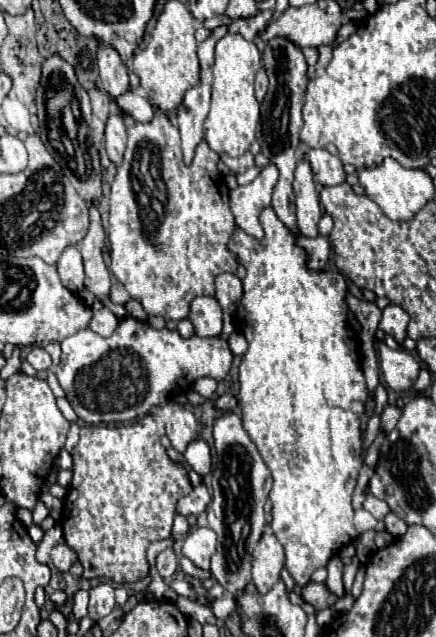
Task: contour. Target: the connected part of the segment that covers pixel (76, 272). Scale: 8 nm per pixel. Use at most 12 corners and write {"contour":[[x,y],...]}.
{"contour":[[73,245],[63,251],[57,271],[67,289],[83,291],[83,261]]}

